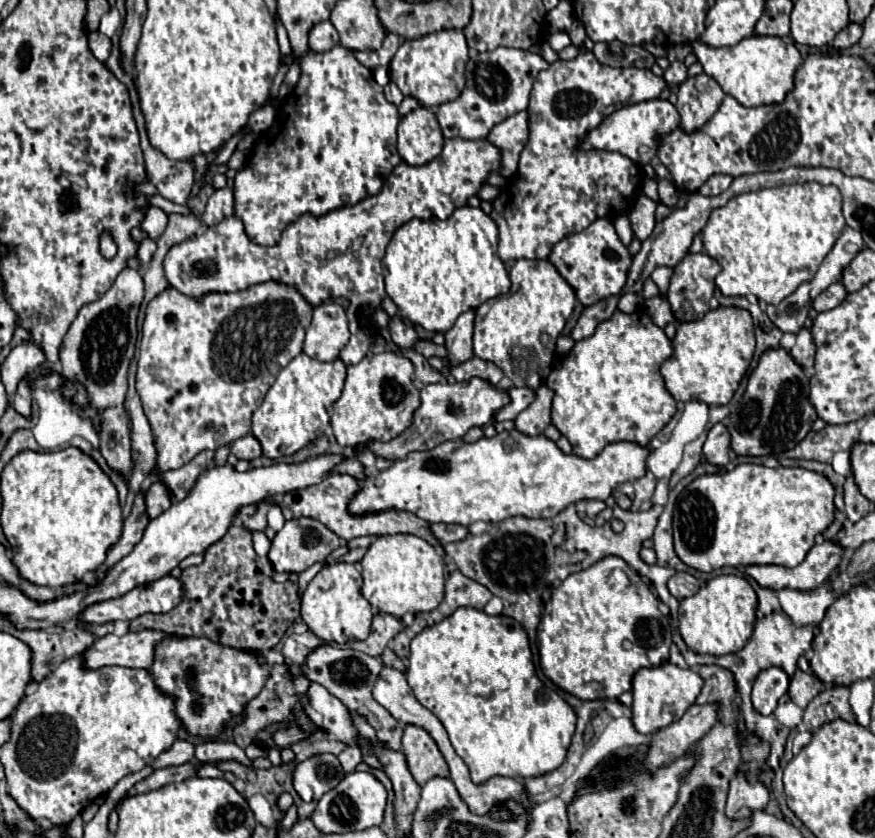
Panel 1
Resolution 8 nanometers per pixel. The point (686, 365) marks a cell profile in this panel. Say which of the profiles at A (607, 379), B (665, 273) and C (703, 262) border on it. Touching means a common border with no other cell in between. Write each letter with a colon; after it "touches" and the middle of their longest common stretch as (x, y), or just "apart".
A: touches (663, 377)
B: apart
C: touches (696, 319)

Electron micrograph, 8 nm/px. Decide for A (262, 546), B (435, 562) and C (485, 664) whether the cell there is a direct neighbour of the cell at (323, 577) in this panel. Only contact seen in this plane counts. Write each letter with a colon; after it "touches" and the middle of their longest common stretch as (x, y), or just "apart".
A: apart
B: touches (361, 587)
C: apart

